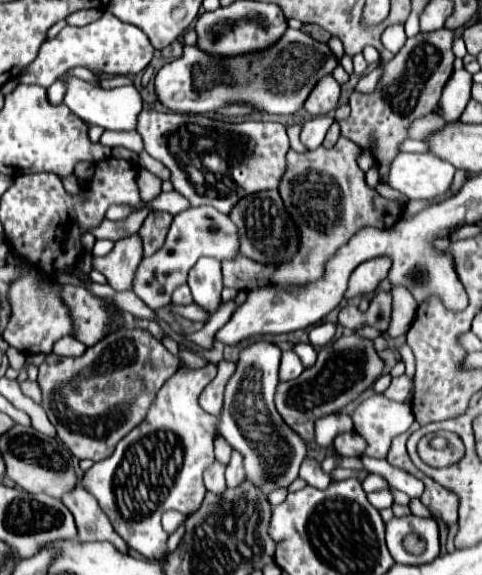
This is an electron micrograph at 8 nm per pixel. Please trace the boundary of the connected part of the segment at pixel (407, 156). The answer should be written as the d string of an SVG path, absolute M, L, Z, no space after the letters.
M398 153L388 185L408 199L434 199L450 189L454 171L454 165L434 153Z

